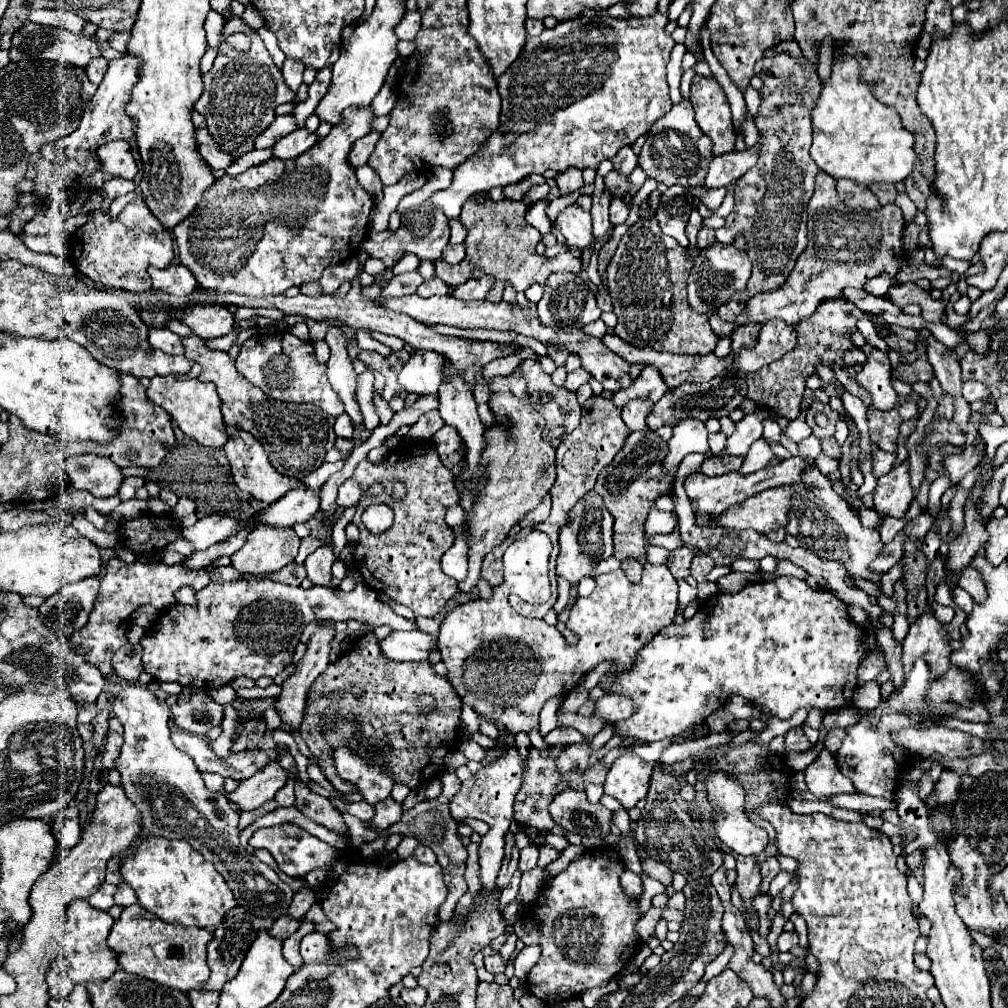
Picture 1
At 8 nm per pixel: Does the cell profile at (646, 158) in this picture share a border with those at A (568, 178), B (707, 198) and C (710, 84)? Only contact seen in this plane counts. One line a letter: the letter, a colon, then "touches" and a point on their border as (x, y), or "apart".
A: apart
B: touches (694, 186)
C: touches (701, 128)

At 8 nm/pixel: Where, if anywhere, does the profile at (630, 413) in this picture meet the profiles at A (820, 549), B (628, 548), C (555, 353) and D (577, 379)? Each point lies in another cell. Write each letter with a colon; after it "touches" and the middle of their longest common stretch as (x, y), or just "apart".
A: apart
B: touches (639, 431)
C: apart
D: apart

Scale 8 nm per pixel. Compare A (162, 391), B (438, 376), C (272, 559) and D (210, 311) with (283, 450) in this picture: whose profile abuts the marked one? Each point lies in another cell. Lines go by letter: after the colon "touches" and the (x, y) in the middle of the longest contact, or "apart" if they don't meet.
A: touches (218, 396)
B: apart
C: apart
D: touches (199, 336)

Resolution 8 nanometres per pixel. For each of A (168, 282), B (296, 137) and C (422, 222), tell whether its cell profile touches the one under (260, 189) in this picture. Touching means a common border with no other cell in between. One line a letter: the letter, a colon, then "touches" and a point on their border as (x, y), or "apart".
A: touches (190, 272)
B: touches (297, 156)
C: touches (362, 241)

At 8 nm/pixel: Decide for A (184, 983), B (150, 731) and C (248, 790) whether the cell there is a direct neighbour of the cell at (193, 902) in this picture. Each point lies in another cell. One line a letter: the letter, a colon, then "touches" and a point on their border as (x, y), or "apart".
A: touches (172, 922)
B: touches (203, 857)
C: apart

